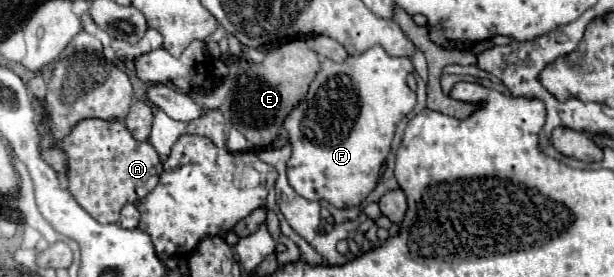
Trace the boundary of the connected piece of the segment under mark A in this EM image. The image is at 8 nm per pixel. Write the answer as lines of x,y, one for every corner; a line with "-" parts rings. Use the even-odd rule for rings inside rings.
98,118
82,120
76,124
76,128
72,128
72,132
62,140
60,146
68,154
68,180
70,180
72,196
100,224
118,222
122,206
128,202
134,204
136,200
142,200
158,184
160,174
162,174
162,162
160,162
154,146
150,142
134,140
134,136
126,128
126,124
120,120
112,120
112,122
98,120

